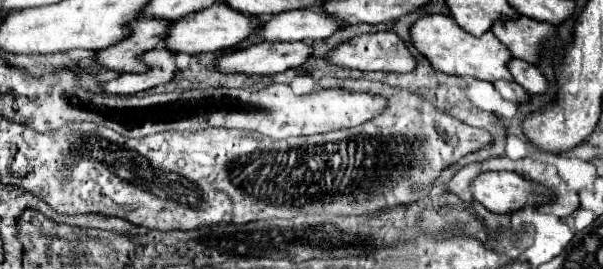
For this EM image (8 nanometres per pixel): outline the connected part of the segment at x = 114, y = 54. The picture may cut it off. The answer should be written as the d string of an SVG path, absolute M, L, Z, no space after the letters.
M141 17L133 21L131 35L107 49L97 51L97 61L121 73L149 69L151 65L145 63L141 57L167 39L167 27L171 27L171 23L173 21L157 21L151 17Z

